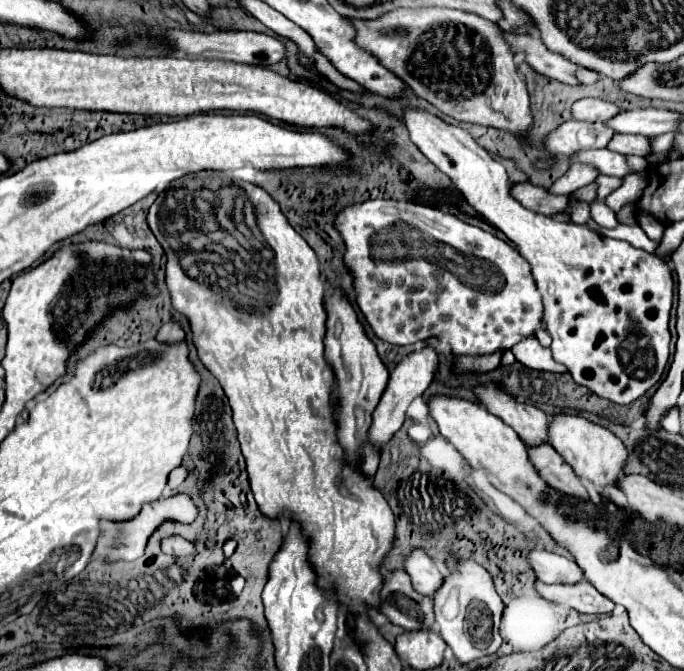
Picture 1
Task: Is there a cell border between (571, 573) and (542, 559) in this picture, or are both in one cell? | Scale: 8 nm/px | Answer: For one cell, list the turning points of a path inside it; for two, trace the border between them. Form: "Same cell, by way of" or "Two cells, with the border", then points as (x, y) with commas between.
Same cell, by way of (557, 566)

